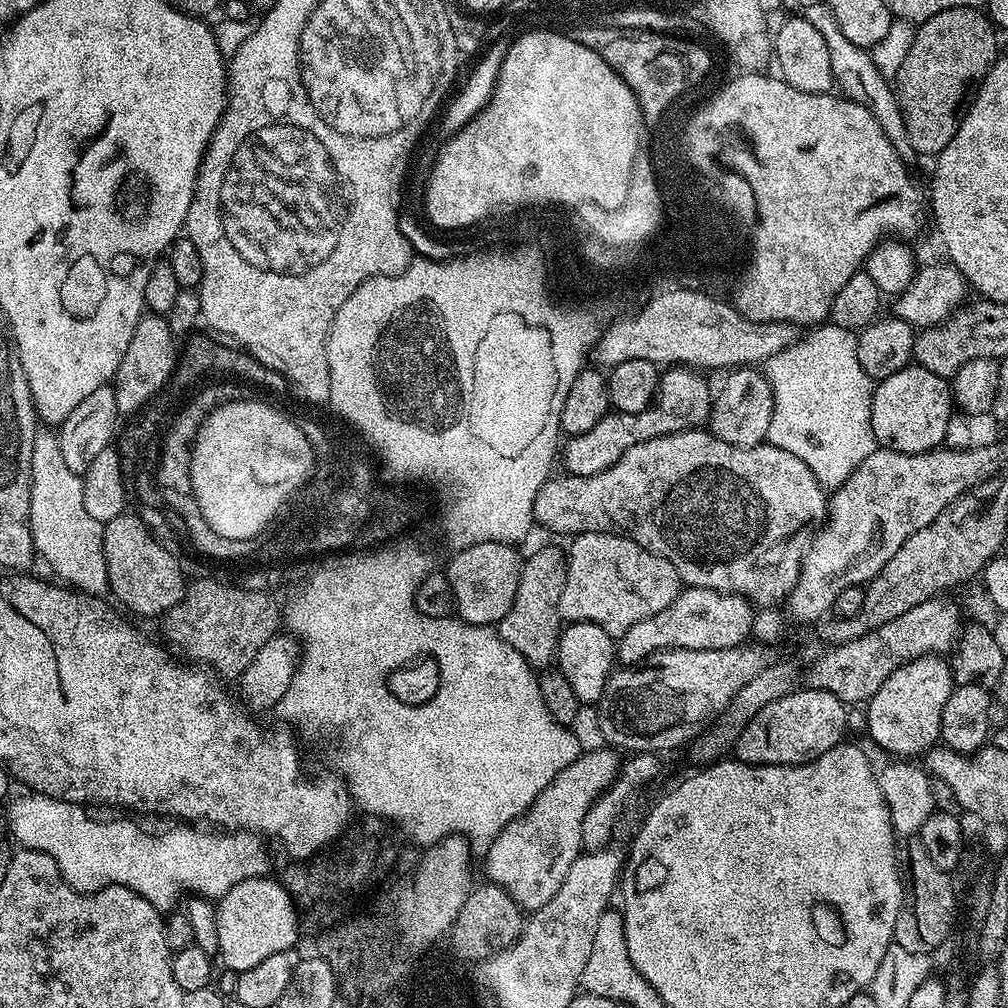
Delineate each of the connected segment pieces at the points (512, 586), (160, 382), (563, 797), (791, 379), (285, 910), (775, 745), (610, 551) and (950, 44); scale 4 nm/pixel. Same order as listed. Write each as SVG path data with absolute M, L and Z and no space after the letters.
M487 540L469 548L459 549L446 567L446 575L456 599L455 615L466 624L499 625L512 608L518 594L520 566L519 556L513 545L498 540Z
M160 314L141 316L138 326L134 326L134 338L130 338L130 346L126 346L126 354L122 358L122 366L118 366L114 387L116 401L121 414L136 414L148 404L164 388L167 380L173 379L178 359L178 340L172 335L167 319Z
M603 747L597 752L585 751L570 767L560 772L532 803L532 807L517 820L512 820L507 828L501 829L487 849L487 879L505 888L510 898L514 898L516 905L525 913L538 911L546 906L546 902L550 902L550 898L554 898L554 894L558 894L558 886L566 882L570 866L574 866L582 854L582 826L586 814L611 789L608 787L617 783L621 753L611 747Z
M828 322L817 327L806 340L799 339L786 350L766 361L766 375L776 399L776 409L770 422L767 443L787 450L794 458L802 458L825 490L835 490L850 478L878 445L870 422L874 382L858 363L857 333Z
M255 876L238 880L216 904L218 922L218 960L224 968L235 972L250 970L250 966L278 954L278 950L296 948L300 936L300 920L296 917L298 905L279 879Z
M801 687L789 696L762 706L742 730L734 745L735 759L744 764L809 764L826 750L838 747L845 739L849 709L834 694L821 688Z
M582 532L573 540L576 541L566 548L568 573L560 599L561 621L597 624L606 630L606 634L619 638L634 626L634 622L642 622L642 618L650 618L666 610L682 590L682 581L674 566L670 566L666 558L638 546L638 542L628 536L615 536L613 532Z
M947 8L934 14L934 18L924 21L916 28L914 42L910 42L906 59L894 77L894 91L900 104L900 113L906 122L906 134L910 138L910 146L921 157L939 156L950 142L950 138L954 138L960 125L960 117L969 103L970 93L998 59L996 35L998 35L997 29L980 8Z

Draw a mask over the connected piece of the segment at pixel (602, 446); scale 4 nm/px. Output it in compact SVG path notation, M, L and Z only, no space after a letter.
M687 366L669 367L661 375L658 399L653 403L652 407L638 414L626 414L625 412L617 412L615 410L609 411L608 415L602 418L602 422L598 422L598 426L594 426L586 434L567 437L562 444L563 471L570 476L593 476L602 470L614 466L632 446L638 446L640 442L646 442L652 438L662 438L666 434L691 432L707 425L708 417L712 414L714 392L713 389L708 389L707 382L700 376L703 375L699 371Z

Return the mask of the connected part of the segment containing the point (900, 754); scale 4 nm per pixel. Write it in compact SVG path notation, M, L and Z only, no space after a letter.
M939 655L906 662L878 686L878 694L867 701L868 736L892 758L920 758L937 747L942 710L954 687L952 666Z

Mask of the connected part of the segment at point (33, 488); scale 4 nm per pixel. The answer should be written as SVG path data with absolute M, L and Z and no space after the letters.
M37 431L30 478L28 525L39 559L44 559L61 576L59 579L65 585L88 596L107 597L110 589L104 553L104 525L90 518L86 505L82 503L83 479L77 472L70 470L70 466L66 466L62 459L60 437L55 431Z

